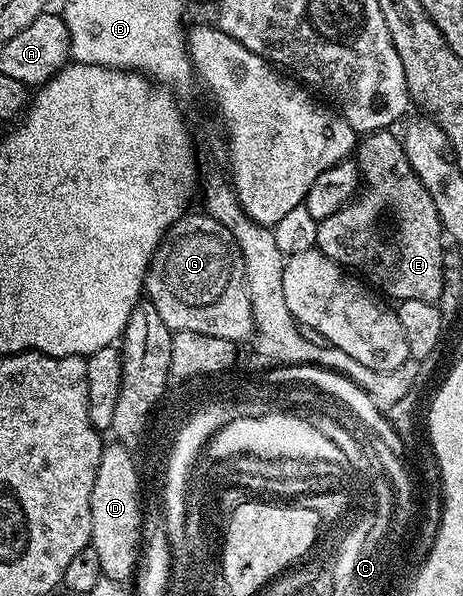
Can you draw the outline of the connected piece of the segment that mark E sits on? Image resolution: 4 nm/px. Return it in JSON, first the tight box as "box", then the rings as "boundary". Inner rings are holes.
{"box":[315,130,446,304],"boundary":[[[392,130],[374,132],[359,141],[354,159],[360,165],[364,185],[343,208],[319,221],[315,247],[341,268],[359,274],[385,297],[393,296],[396,302],[417,299],[436,304],[442,294],[446,237],[440,226],[438,210],[434,210],[434,198],[427,193],[418,174],[414,174],[401,137],[394,133]]]}

